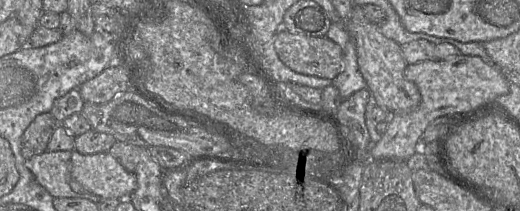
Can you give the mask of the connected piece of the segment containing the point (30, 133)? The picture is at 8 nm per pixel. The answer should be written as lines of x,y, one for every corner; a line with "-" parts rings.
51,112
37,115
21,137
21,153
27,160
47,151
48,142
61,123

